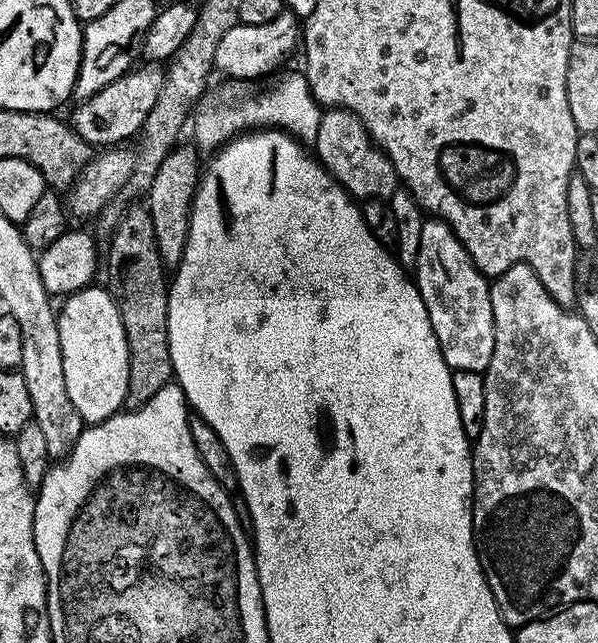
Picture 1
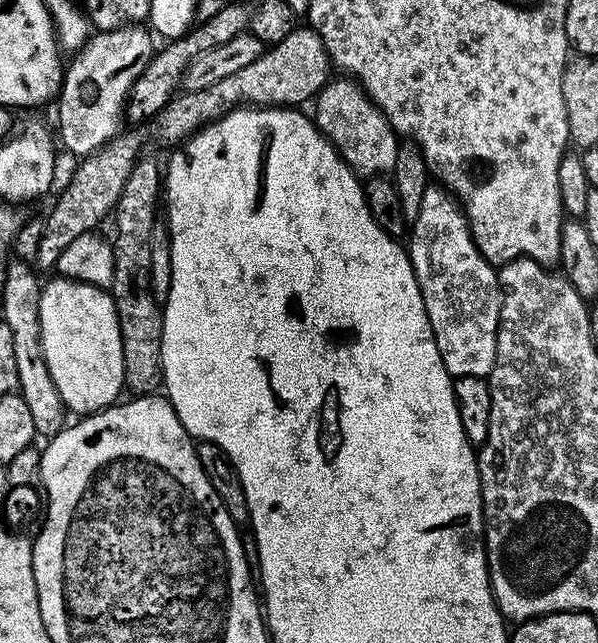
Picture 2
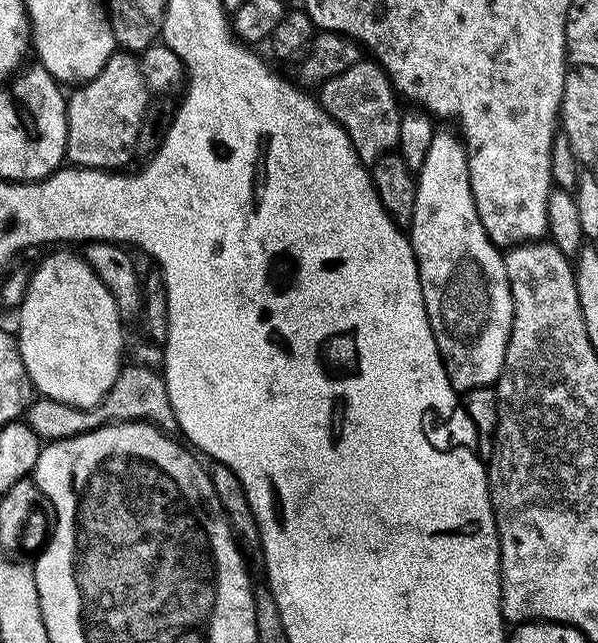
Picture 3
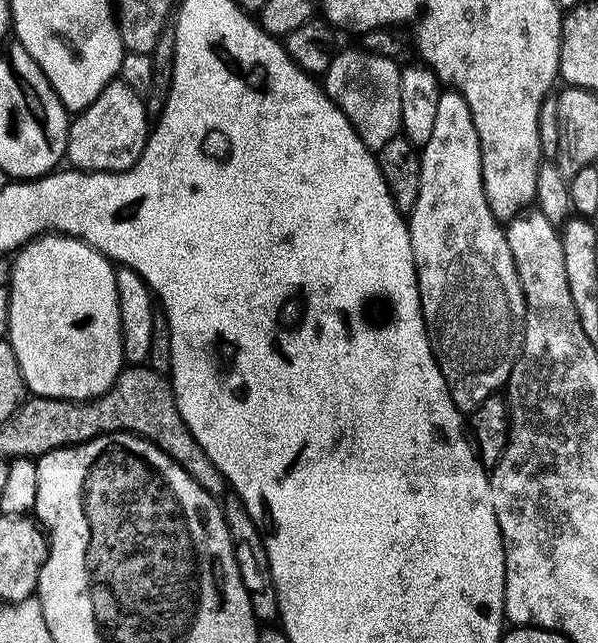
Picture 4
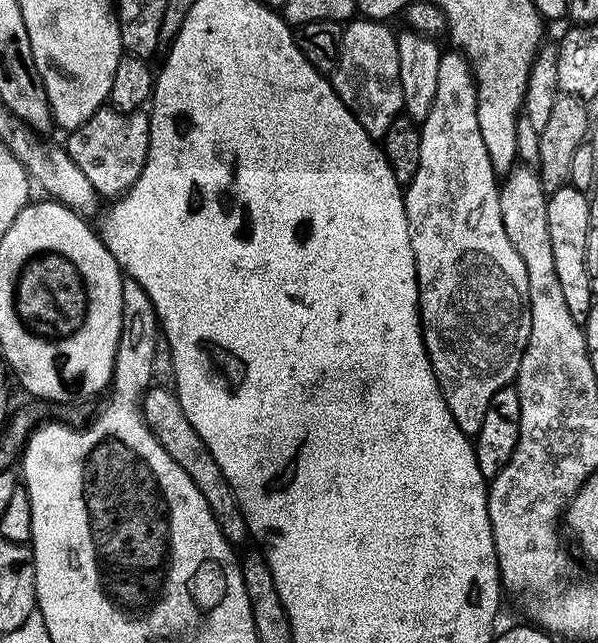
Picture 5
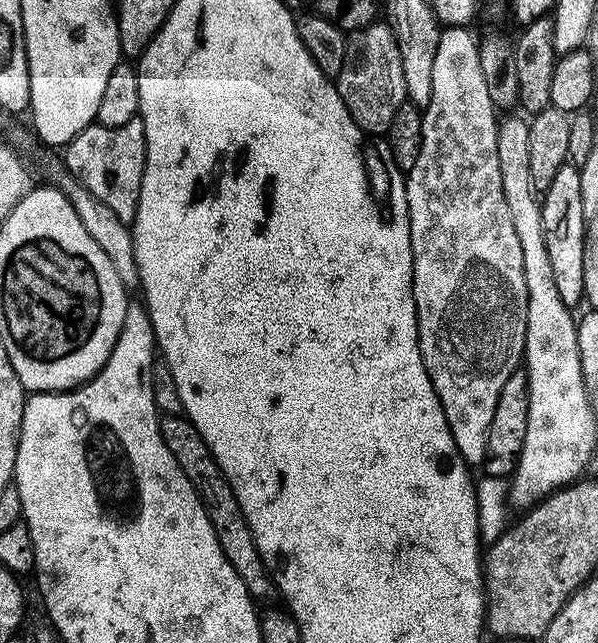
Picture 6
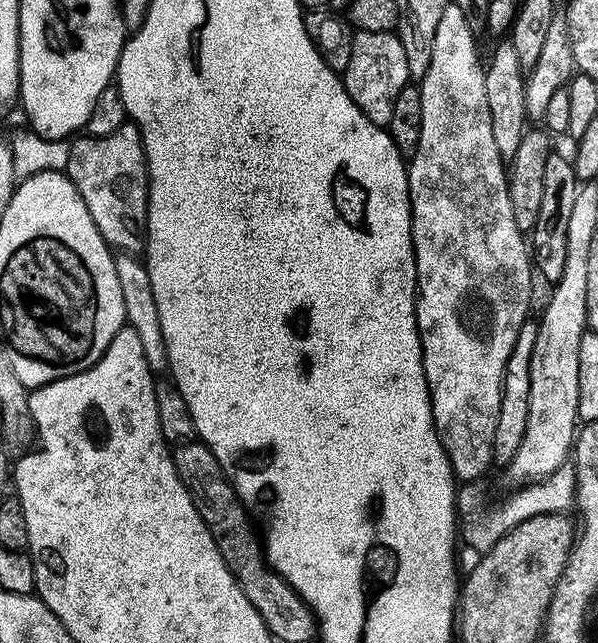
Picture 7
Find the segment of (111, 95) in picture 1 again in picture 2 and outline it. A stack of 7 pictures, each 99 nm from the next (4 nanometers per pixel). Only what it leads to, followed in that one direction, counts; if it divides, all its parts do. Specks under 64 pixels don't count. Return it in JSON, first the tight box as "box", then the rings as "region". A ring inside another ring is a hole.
{"box":[126,2,250,121],"region":[[[230,2],[214,18],[197,23],[188,29],[184,35],[176,40],[165,43],[165,48],[155,53],[152,61],[142,70],[142,74],[134,82],[126,101],[126,116],[131,120],[151,121],[174,96],[177,95],[178,87],[181,85],[184,71],[186,71],[190,61],[201,52],[206,52],[210,48],[222,46],[224,42],[230,42],[236,36],[245,35],[250,28],[250,8],[249,5],[236,4]]]}

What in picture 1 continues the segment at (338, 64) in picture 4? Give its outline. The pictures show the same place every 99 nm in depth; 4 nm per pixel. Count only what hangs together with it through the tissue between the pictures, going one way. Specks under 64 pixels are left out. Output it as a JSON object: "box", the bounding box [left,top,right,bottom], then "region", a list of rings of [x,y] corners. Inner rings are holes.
{"box":[314,108,398,201],"region":[[[330,108],[321,115],[314,141],[314,155],[324,169],[357,201],[391,201],[398,187],[398,177],[384,149],[378,148],[366,126],[354,112],[345,108]]]}

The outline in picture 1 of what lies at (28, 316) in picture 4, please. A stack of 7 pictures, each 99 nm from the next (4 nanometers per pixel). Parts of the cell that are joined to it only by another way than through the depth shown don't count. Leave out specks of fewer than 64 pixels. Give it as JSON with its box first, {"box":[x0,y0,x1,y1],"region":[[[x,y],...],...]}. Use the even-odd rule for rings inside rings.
{"box":[56,286,128,425],"region":[[[89,286],[80,292],[74,292],[59,305],[56,321],[58,322],[58,342],[62,346],[62,370],[66,378],[66,394],[74,402],[74,410],[89,425],[101,424],[115,412],[125,407],[128,396],[128,348],[126,334],[118,306],[112,300],[107,287]]]}

